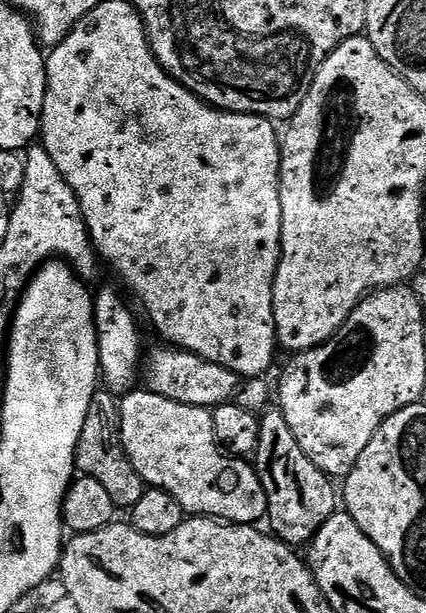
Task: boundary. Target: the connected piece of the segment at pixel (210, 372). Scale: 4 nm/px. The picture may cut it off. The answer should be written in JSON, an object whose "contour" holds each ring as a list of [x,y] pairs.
{"contour":[[[174,346],[155,348],[146,353],[141,364],[141,380],[144,380],[146,391],[161,394],[161,398],[169,398],[173,402],[181,402],[185,406],[198,408],[220,408],[222,404],[230,404],[239,392],[241,378],[233,370],[221,366],[217,362],[209,362],[192,352],[184,352]]]}

